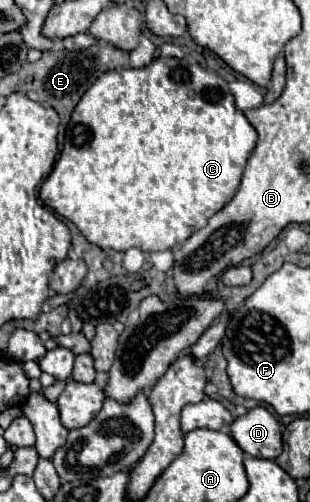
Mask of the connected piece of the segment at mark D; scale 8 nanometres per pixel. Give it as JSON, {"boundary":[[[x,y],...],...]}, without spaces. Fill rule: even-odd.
{"boundary":[[[254,407],[232,423],[232,437],[244,453],[258,459],[278,459],[282,453],[282,425],[266,407]]]}

